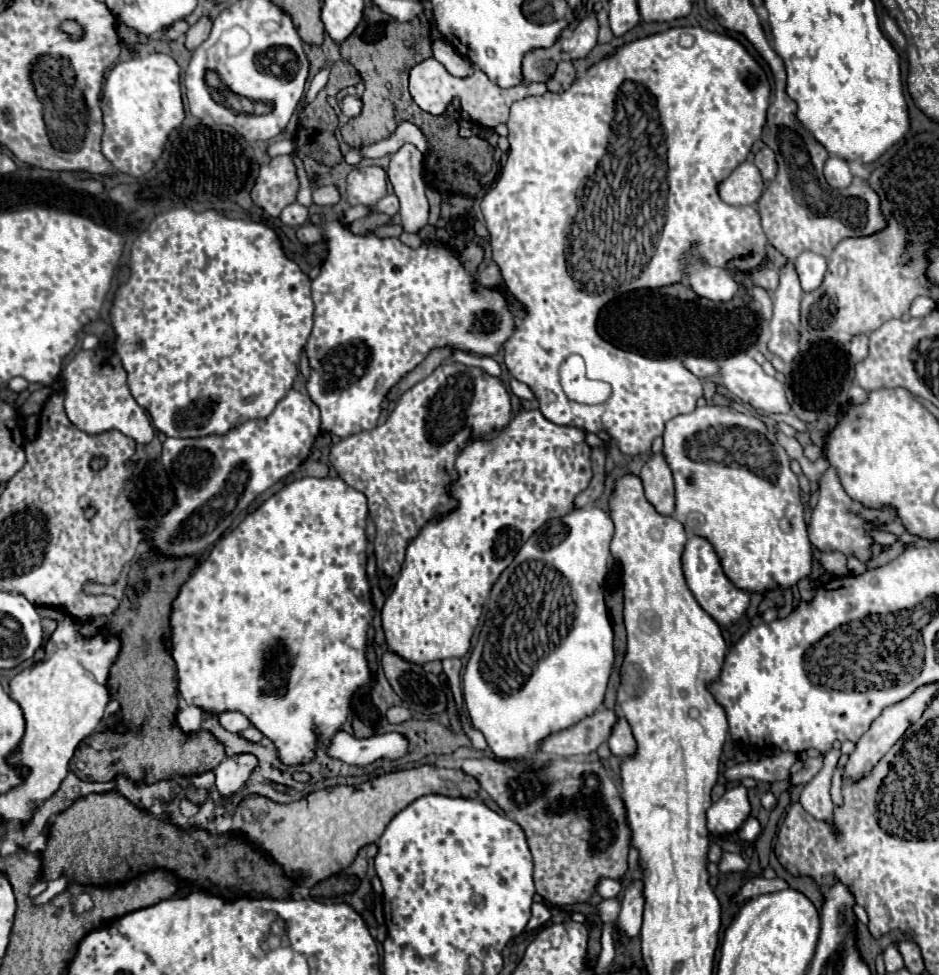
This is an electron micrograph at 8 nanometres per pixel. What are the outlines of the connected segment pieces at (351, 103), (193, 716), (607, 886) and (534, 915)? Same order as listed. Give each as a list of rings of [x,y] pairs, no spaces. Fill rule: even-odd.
[[[345,95],[343,101],[339,103],[341,113],[345,115],[345,119],[357,117],[361,113],[362,106],[362,101],[353,95]]]
[[[179,705],[177,709],[177,725],[183,731],[183,735],[193,735],[207,717],[211,715],[205,715],[205,711],[193,705]]]
[[[601,877],[597,881],[597,887],[595,887],[595,893],[603,899],[609,899],[609,897],[617,897],[621,893],[621,881],[617,879],[609,879],[609,877]]]
[[[533,903],[533,907],[531,907],[531,919],[527,923],[527,929],[529,931],[539,929],[541,925],[545,925],[549,921],[549,917],[551,917],[551,913],[549,913],[549,909],[543,903]]]

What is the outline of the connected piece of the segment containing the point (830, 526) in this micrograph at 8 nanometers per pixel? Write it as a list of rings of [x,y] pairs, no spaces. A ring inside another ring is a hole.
[[[829,465],[829,469],[821,475],[819,481],[819,501],[813,507],[811,521],[807,525],[809,539],[817,551],[839,551],[845,557],[857,557],[861,563],[867,563],[873,559],[871,545],[875,543],[873,537],[869,537],[869,531],[877,531],[893,521],[899,521],[897,511],[893,507],[881,507],[881,509],[871,509],[861,505],[859,501],[851,499],[845,489],[841,487],[837,469]]]

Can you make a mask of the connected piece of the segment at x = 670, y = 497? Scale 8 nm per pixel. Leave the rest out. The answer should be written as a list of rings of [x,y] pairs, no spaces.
[[[663,453],[651,455],[643,469],[641,479],[645,487],[645,497],[655,505],[655,509],[663,515],[673,515],[675,509],[675,493],[673,493],[673,475],[665,461]]]

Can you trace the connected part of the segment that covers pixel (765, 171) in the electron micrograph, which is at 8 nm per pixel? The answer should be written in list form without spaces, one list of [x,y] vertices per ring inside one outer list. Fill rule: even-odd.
[[[763,147],[757,155],[755,155],[755,165],[759,167],[761,175],[769,181],[773,179],[773,175],[777,173],[777,163],[775,163],[775,155],[769,147]]]

